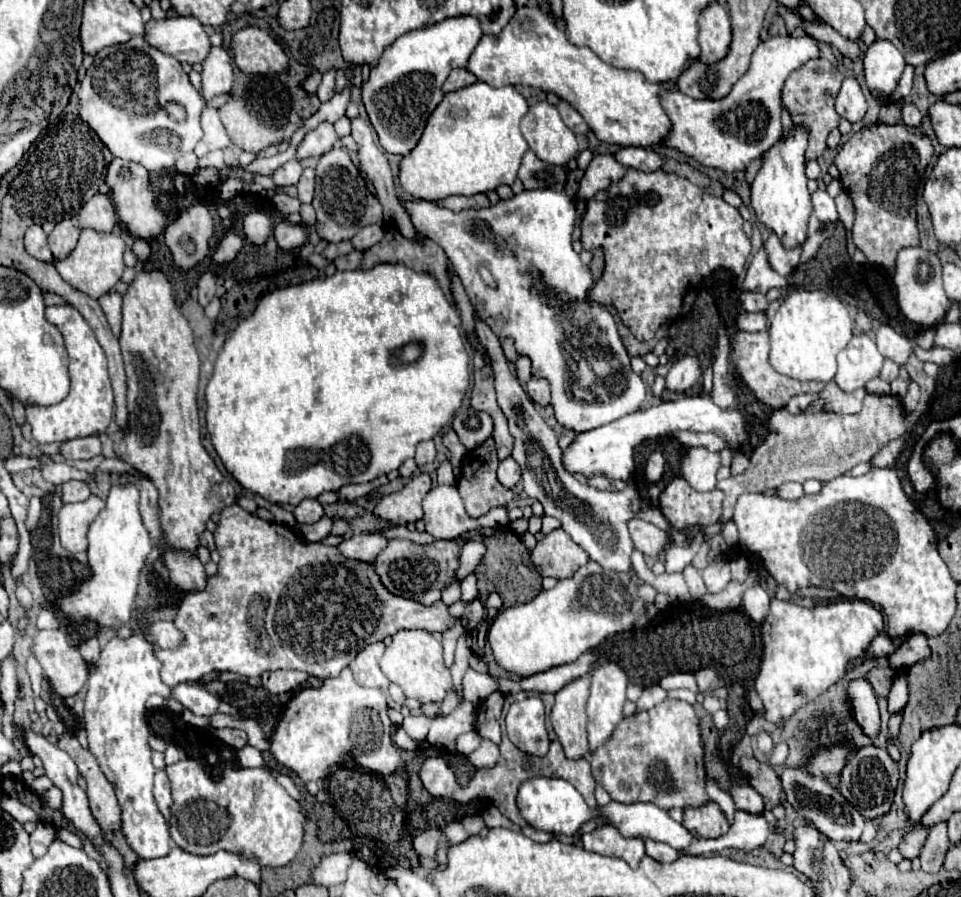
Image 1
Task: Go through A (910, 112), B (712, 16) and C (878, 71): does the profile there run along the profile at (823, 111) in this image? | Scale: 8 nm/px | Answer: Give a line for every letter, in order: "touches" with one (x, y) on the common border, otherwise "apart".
A: apart
B: apart
C: apart

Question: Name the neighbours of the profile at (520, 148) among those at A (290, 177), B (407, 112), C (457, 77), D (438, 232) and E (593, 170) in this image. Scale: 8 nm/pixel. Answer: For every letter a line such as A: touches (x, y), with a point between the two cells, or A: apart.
A: apart
B: touches (424, 127)
C: touches (461, 88)
D: touches (427, 200)
E: apart

